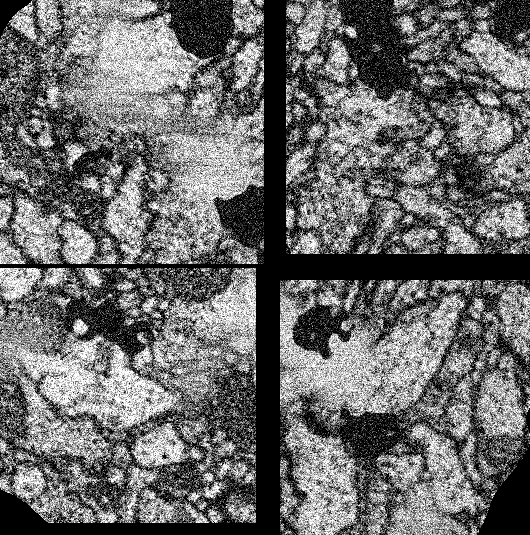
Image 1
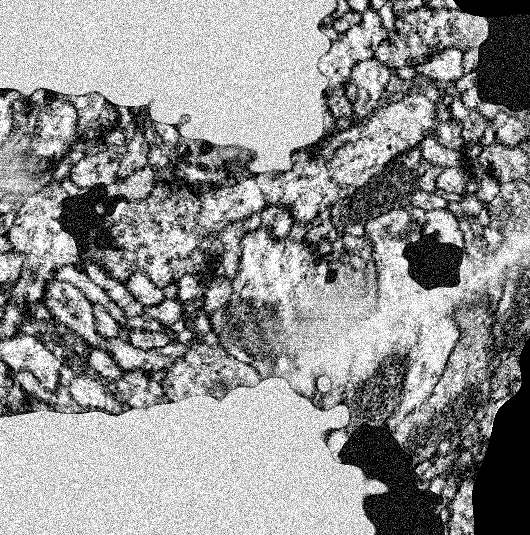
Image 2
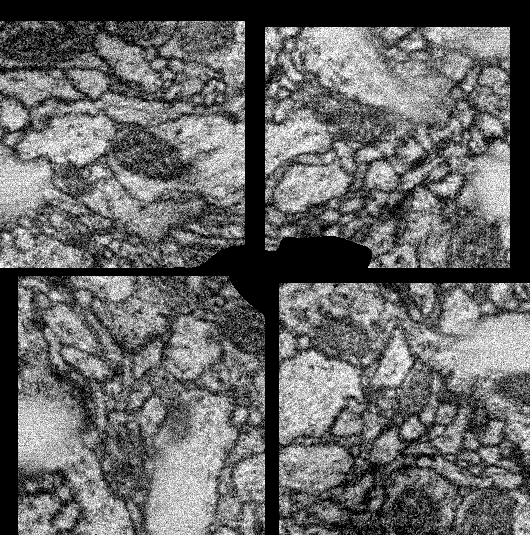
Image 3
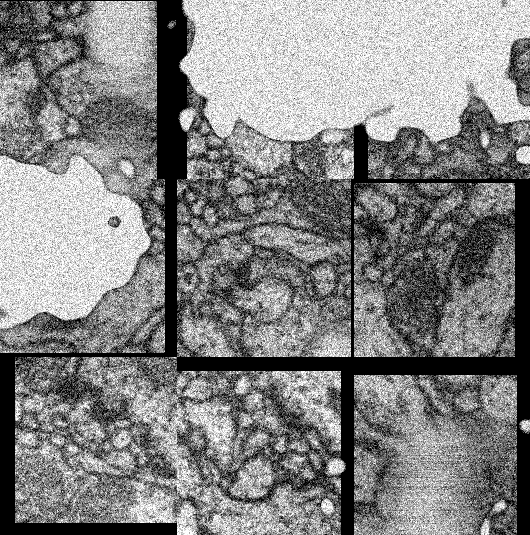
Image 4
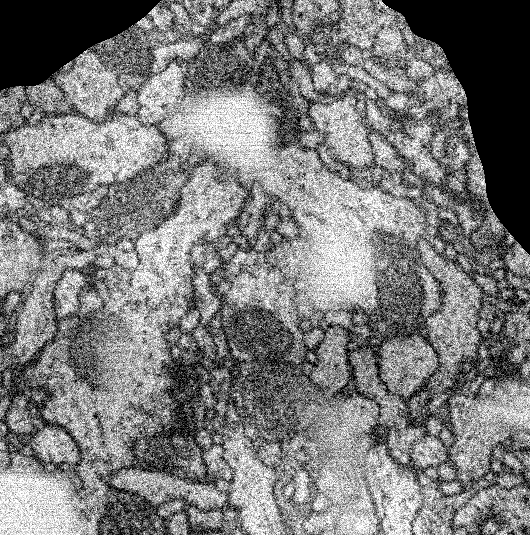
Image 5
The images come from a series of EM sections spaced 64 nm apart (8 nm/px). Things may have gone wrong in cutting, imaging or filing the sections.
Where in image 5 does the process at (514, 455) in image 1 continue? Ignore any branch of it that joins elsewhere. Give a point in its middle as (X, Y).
(117, 59)

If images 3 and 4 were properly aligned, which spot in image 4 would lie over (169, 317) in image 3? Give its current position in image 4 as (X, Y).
(314, 335)

